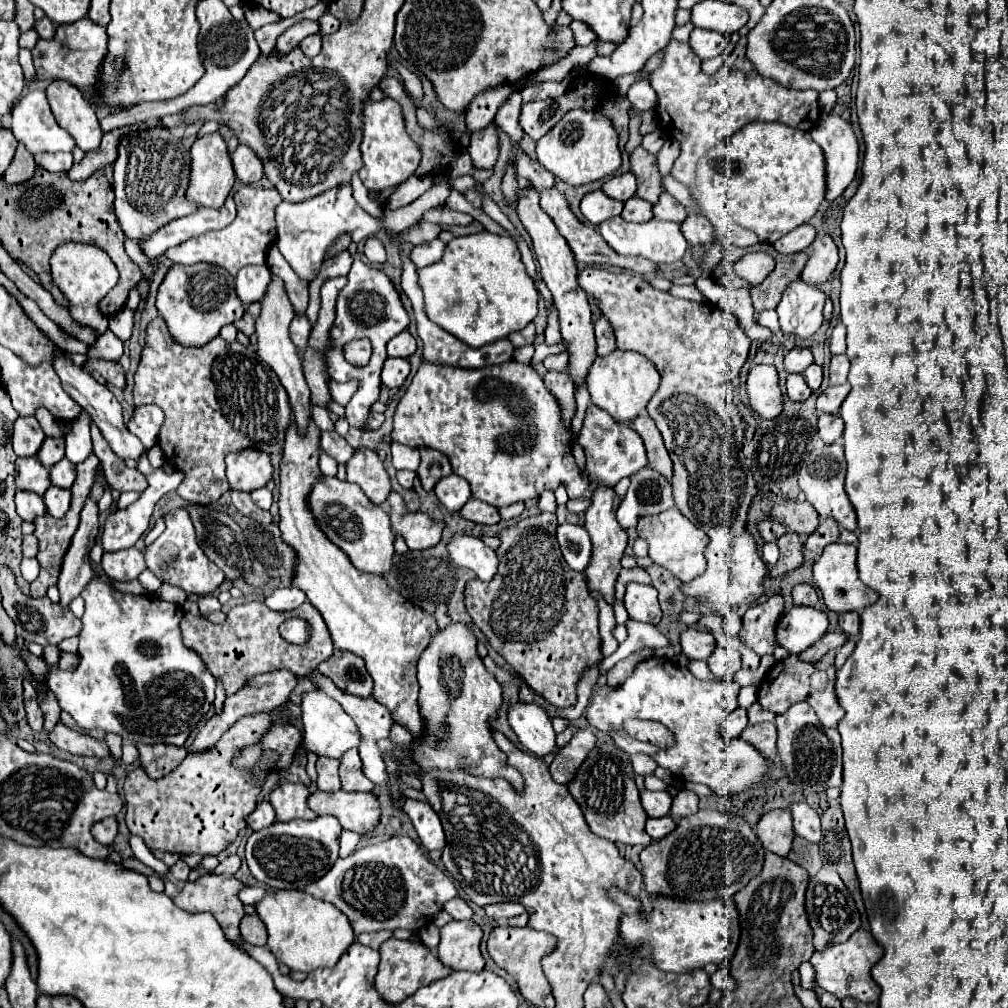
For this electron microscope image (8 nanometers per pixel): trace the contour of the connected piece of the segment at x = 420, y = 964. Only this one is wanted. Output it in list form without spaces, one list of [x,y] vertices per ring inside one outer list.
[[[389,938],[379,948],[379,954],[381,954],[381,964],[379,964],[379,972],[375,976],[375,988],[377,988],[379,996],[389,1004],[399,1004],[405,998],[409,998],[411,994],[415,994],[421,986],[427,986],[427,984],[451,974],[451,970],[421,942]]]

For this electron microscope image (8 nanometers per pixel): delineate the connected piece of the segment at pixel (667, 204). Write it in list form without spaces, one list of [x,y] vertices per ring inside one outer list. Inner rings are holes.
[[[663,192],[659,196],[659,202],[653,206],[653,218],[657,220],[671,220],[671,222],[681,222],[687,216],[687,210],[683,204],[679,204],[671,194]]]

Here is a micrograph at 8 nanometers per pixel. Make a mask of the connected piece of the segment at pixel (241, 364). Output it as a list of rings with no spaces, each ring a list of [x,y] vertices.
[[[161,316],[151,320],[147,326],[145,348],[141,352],[141,362],[135,372],[135,408],[155,404],[163,410],[165,420],[157,436],[159,448],[163,450],[167,464],[171,464],[185,476],[185,480],[177,488],[177,494],[195,504],[211,504],[229,490],[229,482],[225,476],[225,456],[229,452],[255,448],[267,454],[281,454],[285,430],[291,422],[289,398],[277,374],[273,374],[271,366],[263,362],[253,348],[239,348],[239,344],[229,344],[219,336],[201,348],[181,346],[173,340]]]

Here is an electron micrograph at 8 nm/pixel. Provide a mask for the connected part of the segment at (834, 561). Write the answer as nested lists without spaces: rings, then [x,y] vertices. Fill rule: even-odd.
[[[841,542],[825,546],[821,558],[813,566],[813,578],[815,578],[815,582],[817,582],[817,586],[819,586],[821,594],[823,594],[825,606],[831,612],[839,614],[839,628],[849,638],[857,636],[859,634],[859,614],[843,614],[843,612],[851,612],[851,610],[861,612],[865,606],[877,602],[877,594],[859,580],[859,574],[857,574],[857,548],[853,544],[841,544]]]

